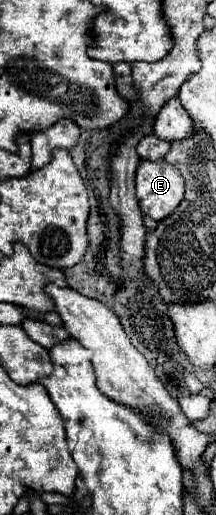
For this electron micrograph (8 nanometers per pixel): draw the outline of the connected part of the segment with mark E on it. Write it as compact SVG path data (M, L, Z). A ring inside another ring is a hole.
M140 161L136 169L136 199L144 215L160 221L184 199L184 179L180 171L162 161Z

